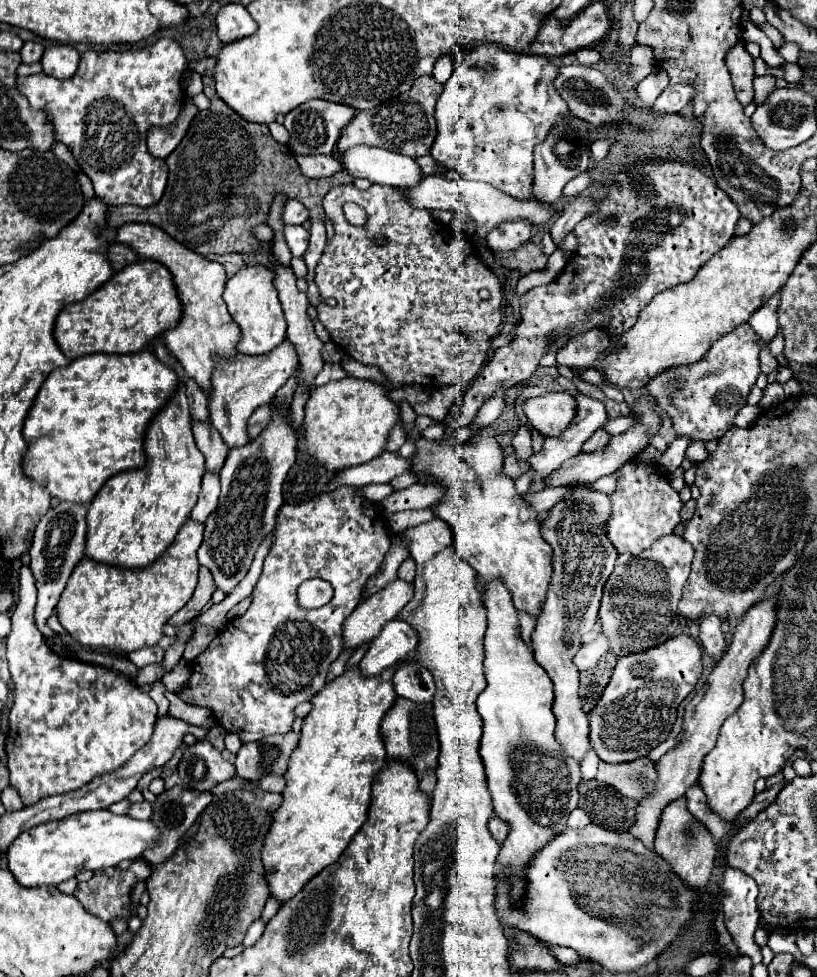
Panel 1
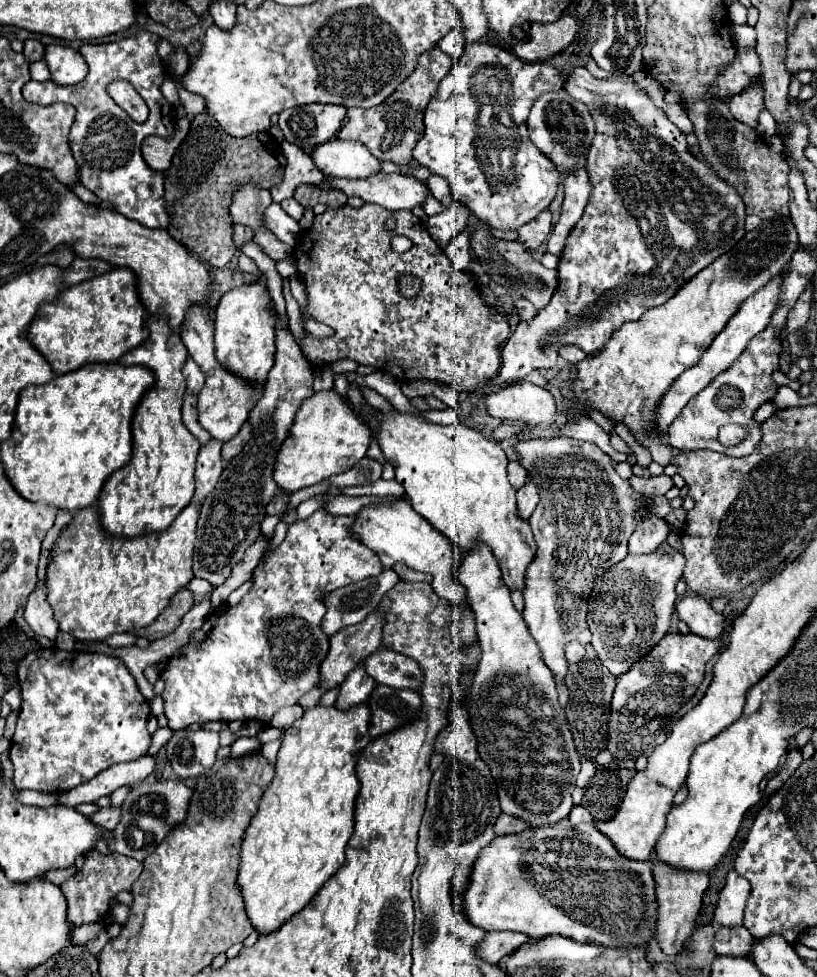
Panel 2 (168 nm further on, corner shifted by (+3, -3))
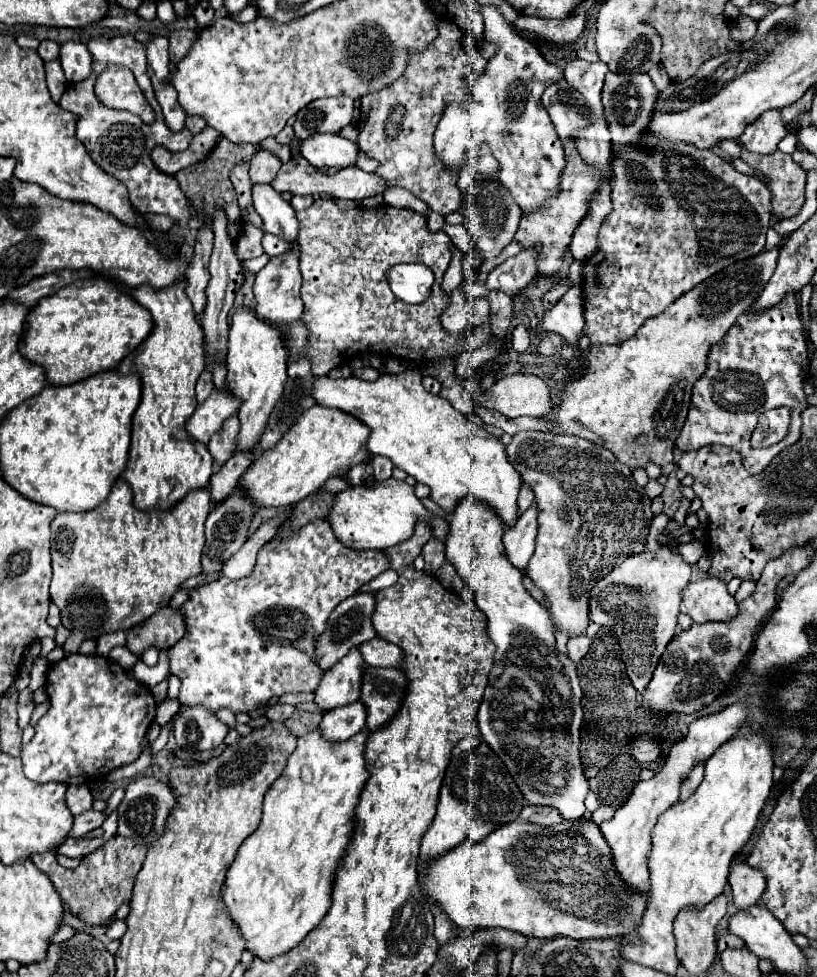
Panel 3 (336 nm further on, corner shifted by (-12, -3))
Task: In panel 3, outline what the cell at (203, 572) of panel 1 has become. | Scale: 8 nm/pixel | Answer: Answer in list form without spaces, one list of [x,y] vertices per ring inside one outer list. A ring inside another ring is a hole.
[[[163,607],[151,619],[127,631],[127,647],[131,653],[141,655],[147,647],[173,647],[185,635],[185,615],[181,609]]]

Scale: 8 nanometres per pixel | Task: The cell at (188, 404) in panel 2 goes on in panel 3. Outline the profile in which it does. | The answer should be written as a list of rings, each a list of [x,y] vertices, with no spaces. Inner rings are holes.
[[[203,371],[201,375],[199,375],[199,379],[197,379],[197,403],[203,403],[209,395],[211,395],[211,391],[213,391],[213,379],[211,379],[211,375],[209,375],[209,371]]]

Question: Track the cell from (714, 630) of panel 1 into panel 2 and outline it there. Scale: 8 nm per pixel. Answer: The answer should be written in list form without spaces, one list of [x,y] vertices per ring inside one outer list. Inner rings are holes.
[[[686,595],[674,605],[676,615],[690,627],[692,633],[702,637],[716,637],[724,631],[724,615],[714,611],[708,599],[700,595]]]

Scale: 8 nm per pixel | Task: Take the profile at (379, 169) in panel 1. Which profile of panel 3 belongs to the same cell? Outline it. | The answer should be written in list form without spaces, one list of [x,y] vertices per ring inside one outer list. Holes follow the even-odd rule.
[[[315,135],[301,141],[301,155],[313,167],[351,167],[357,163],[359,145],[341,135]]]

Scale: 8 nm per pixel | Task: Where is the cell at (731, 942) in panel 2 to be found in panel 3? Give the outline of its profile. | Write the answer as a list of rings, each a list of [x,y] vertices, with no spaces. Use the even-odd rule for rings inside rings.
[[[725,933],[725,935],[721,935],[719,941],[717,941],[719,953],[723,953],[725,949],[739,949],[739,947],[745,947],[745,943],[743,943],[743,939],[739,939],[739,937],[733,935],[733,933]]]

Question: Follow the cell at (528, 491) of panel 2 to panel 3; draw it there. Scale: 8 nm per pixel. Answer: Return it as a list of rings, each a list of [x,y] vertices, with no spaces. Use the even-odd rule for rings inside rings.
[[[535,503],[523,511],[523,515],[519,517],[517,525],[509,531],[505,531],[503,535],[503,545],[505,545],[505,553],[507,559],[511,559],[511,563],[517,569],[525,569],[533,551],[535,551],[535,535],[537,535],[537,507]]]

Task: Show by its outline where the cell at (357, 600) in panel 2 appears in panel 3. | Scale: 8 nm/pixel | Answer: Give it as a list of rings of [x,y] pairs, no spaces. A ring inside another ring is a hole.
[[[369,591],[369,593],[355,593],[351,597],[347,597],[345,601],[341,601],[335,611],[329,615],[329,621],[327,621],[327,627],[325,627],[325,633],[317,639],[317,653],[315,653],[315,659],[317,663],[321,665],[321,669],[331,669],[341,657],[345,657],[349,653],[351,647],[359,645],[359,643],[365,643],[367,639],[373,639],[377,633],[373,629],[373,623],[371,623],[371,615],[375,613],[375,591]]]

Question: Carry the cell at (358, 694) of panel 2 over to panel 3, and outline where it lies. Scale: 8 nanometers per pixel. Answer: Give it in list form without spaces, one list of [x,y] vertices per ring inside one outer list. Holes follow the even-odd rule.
[[[361,699],[355,703],[349,703],[347,707],[337,707],[333,711],[327,711],[323,715],[323,721],[319,729],[323,731],[325,739],[349,739],[355,733],[365,729],[367,719],[367,707]]]

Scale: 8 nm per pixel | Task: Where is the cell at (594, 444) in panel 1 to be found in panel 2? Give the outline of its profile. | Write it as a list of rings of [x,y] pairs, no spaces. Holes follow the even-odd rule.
[[[552,437],[552,439],[528,439],[518,441],[514,445],[518,453],[520,465],[528,471],[532,481],[540,491],[540,501],[528,519],[534,541],[538,545],[528,571],[524,573],[524,619],[530,627],[532,637],[536,639],[544,663],[554,673],[556,681],[562,681],[568,671],[568,661],[564,657],[564,645],[574,641],[582,629],[586,629],[586,613],[588,613],[588,597],[592,593],[594,581],[612,565],[622,561],[628,555],[628,539],[634,527],[646,513],[644,495],[636,493],[628,481],[624,481],[612,467],[610,457],[596,447],[594,443],[576,441],[568,437]],[[588,463],[596,471],[588,471]]]

